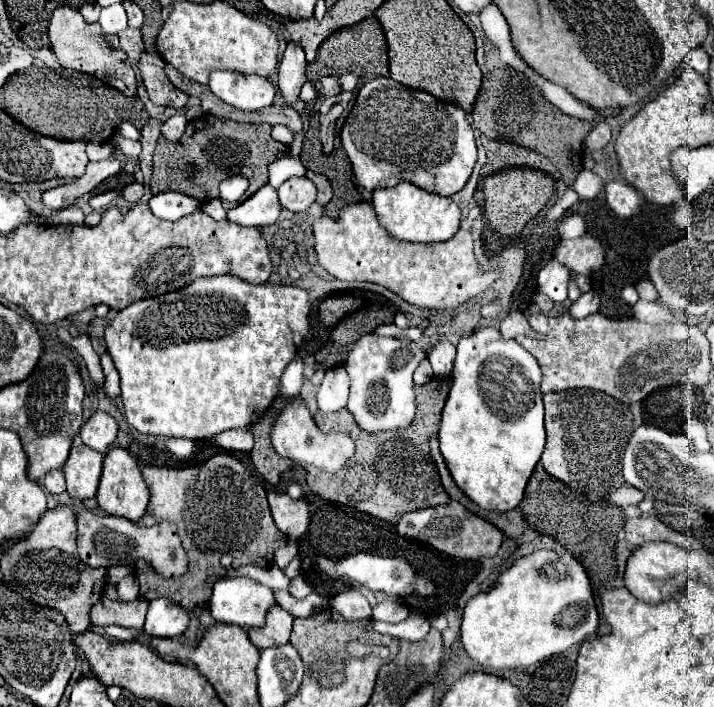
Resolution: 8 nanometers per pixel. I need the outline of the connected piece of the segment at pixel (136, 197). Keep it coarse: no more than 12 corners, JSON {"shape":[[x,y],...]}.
{"shape":[[133,184],[123,188],[127,202],[139,202],[143,196],[143,184]]}

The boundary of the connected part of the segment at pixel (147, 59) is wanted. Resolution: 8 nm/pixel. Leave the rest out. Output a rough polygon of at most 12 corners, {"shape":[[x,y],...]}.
{"shape":[[143,52],[137,68],[153,104],[181,110],[189,96],[169,82],[163,60]]}

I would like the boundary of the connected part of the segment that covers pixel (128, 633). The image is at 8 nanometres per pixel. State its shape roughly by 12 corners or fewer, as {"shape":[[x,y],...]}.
{"shape":[[109,626],[105,632],[115,640],[135,640],[143,634],[143,628]]}

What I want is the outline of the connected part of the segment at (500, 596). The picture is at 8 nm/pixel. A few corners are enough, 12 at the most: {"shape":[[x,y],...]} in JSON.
{"shape":[[573,554],[519,558],[465,606],[465,652],[527,668],[597,632]]}

